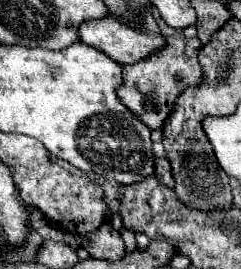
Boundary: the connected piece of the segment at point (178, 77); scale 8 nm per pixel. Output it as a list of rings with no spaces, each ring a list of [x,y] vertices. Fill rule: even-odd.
[[[178,33],[168,37],[160,49],[152,51],[148,57],[140,59],[138,63],[122,65],[124,81],[116,89],[116,95],[122,101],[122,105],[126,105],[150,129],[160,129],[164,119],[172,111],[176,97],[184,91],[184,87],[202,81],[198,49],[200,49],[200,41],[196,37],[188,39],[182,33]]]

